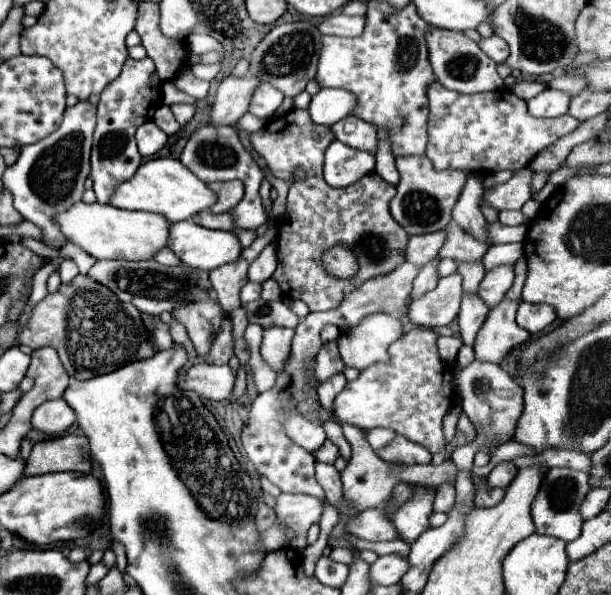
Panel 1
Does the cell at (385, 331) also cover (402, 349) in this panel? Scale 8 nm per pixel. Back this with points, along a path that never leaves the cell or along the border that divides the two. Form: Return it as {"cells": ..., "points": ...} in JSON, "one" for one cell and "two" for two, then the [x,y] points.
{"cells":"two","points":[[360,373],[376,363],[388,362],[390,360],[389,346],[401,338],[406,330]]}

